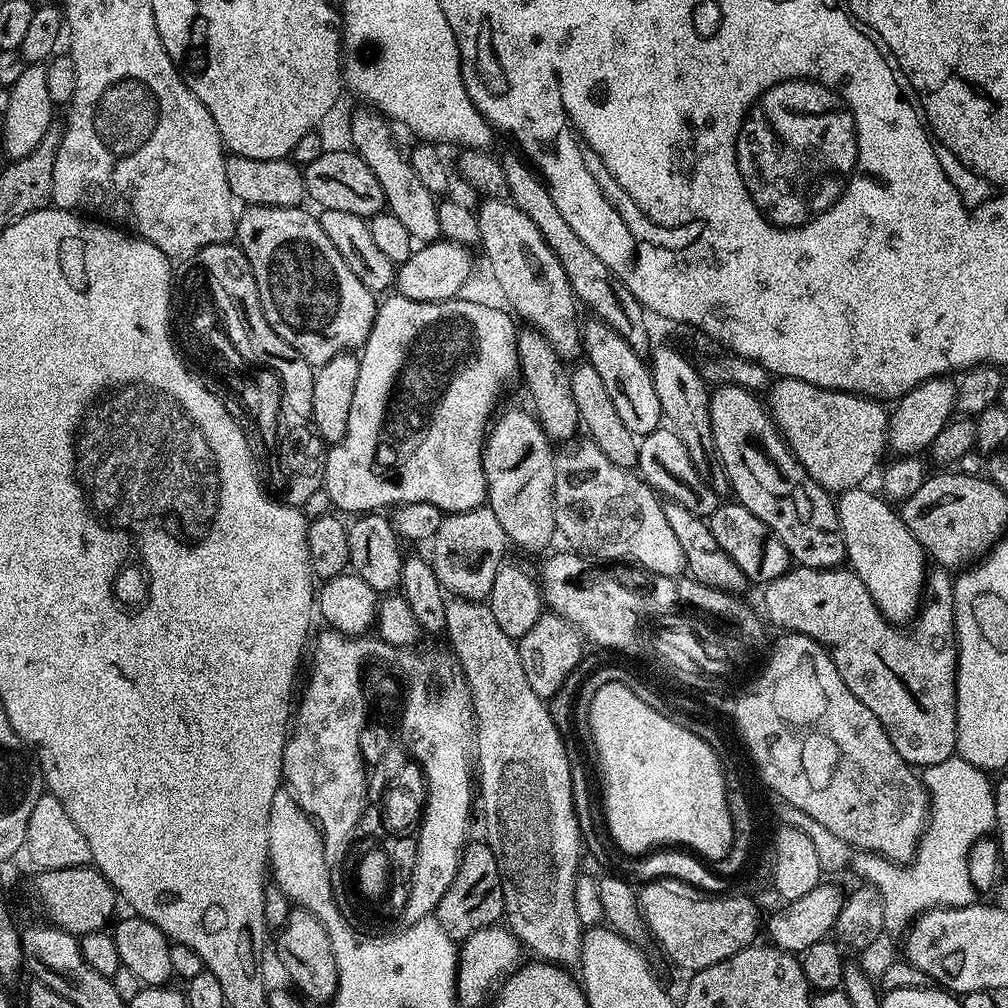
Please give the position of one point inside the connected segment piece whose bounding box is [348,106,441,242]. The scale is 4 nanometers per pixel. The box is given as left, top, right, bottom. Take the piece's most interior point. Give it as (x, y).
(414, 205)

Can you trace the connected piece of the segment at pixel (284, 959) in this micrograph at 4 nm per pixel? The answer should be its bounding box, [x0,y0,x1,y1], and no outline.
[275,907,338,1005]

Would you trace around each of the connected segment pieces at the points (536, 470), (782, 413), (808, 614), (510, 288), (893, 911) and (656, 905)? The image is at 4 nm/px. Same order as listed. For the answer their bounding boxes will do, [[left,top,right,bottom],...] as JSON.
[[484,407,557,552],[766,378,889,494],[763,567,956,770],[479,198,582,358],[852,844,978,934],[638,878,760,973]]

